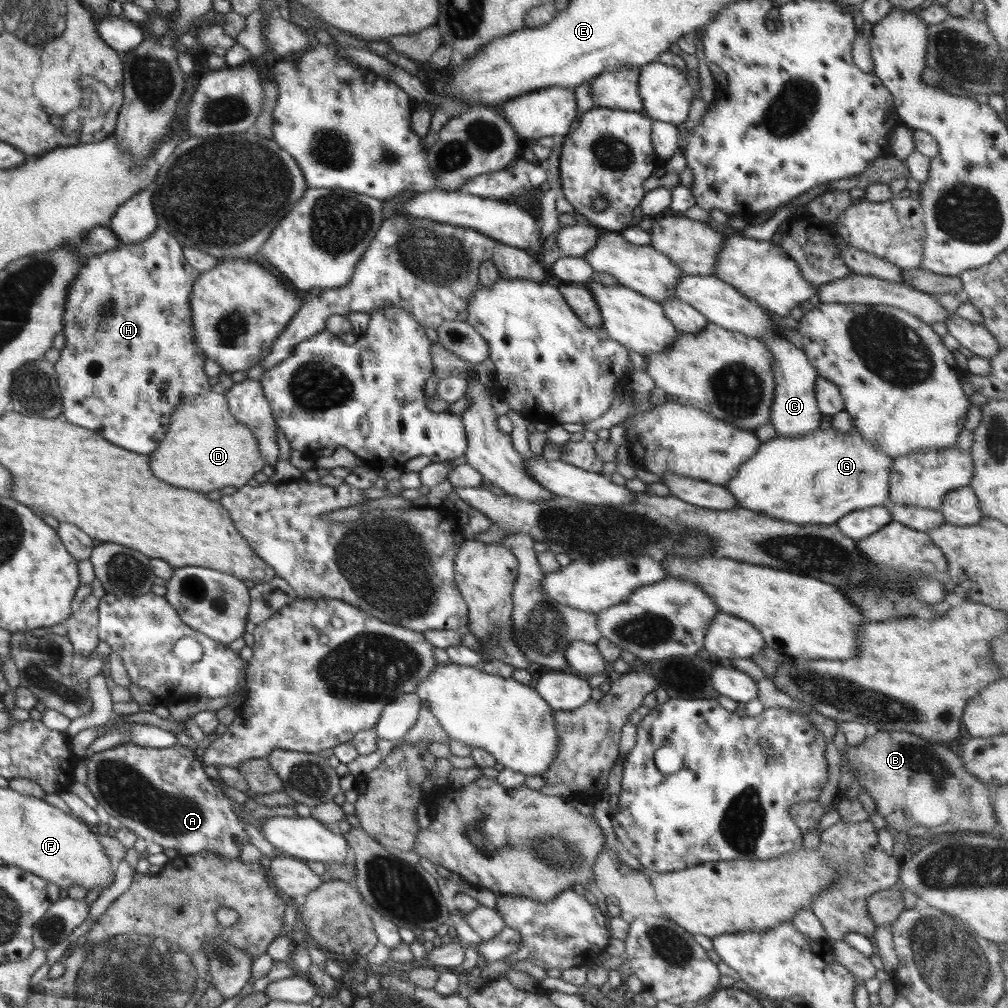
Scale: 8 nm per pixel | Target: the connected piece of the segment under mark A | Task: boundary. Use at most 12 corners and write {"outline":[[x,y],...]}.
{"outline":[[176,743],[91,753],[107,816],[181,856],[236,859],[243,804]]}

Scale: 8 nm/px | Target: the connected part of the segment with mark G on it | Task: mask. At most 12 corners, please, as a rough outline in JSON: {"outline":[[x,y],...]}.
{"outline":[[856,430],[763,442],[740,507],[831,525],[884,505],[893,458]]}

